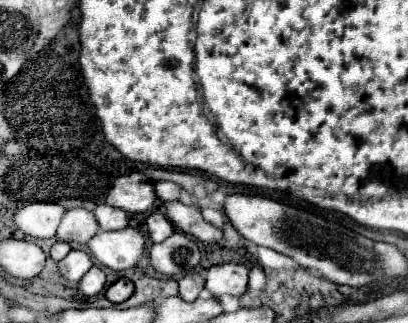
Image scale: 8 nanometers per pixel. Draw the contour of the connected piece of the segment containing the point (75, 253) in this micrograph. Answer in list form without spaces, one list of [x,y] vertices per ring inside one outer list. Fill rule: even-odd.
[[[71,250],[59,264],[59,274],[63,278],[67,278],[69,282],[79,282],[87,270],[93,266],[93,260],[91,256],[85,252],[85,250]]]

